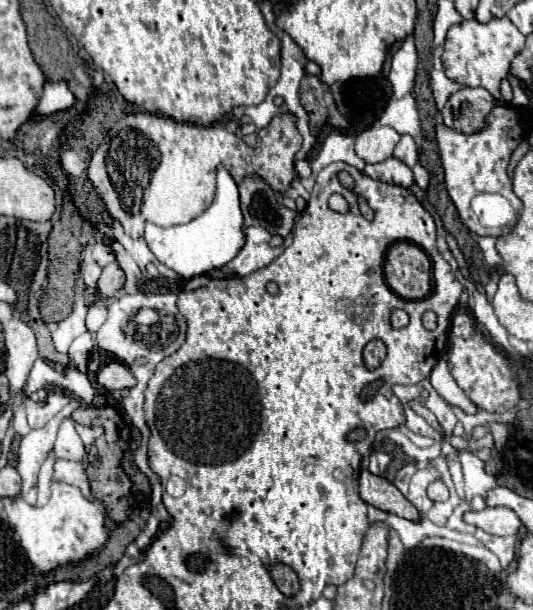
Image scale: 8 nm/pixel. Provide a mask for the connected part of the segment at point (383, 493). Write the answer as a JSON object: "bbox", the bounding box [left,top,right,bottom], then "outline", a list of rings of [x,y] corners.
{"bbox":[360,470,420,522],"outline":[[[362,470],[360,474],[360,498],[366,504],[372,504],[384,512],[392,512],[400,518],[420,522],[420,512],[400,494],[396,486],[390,484],[386,478],[370,474],[368,470]]]}

